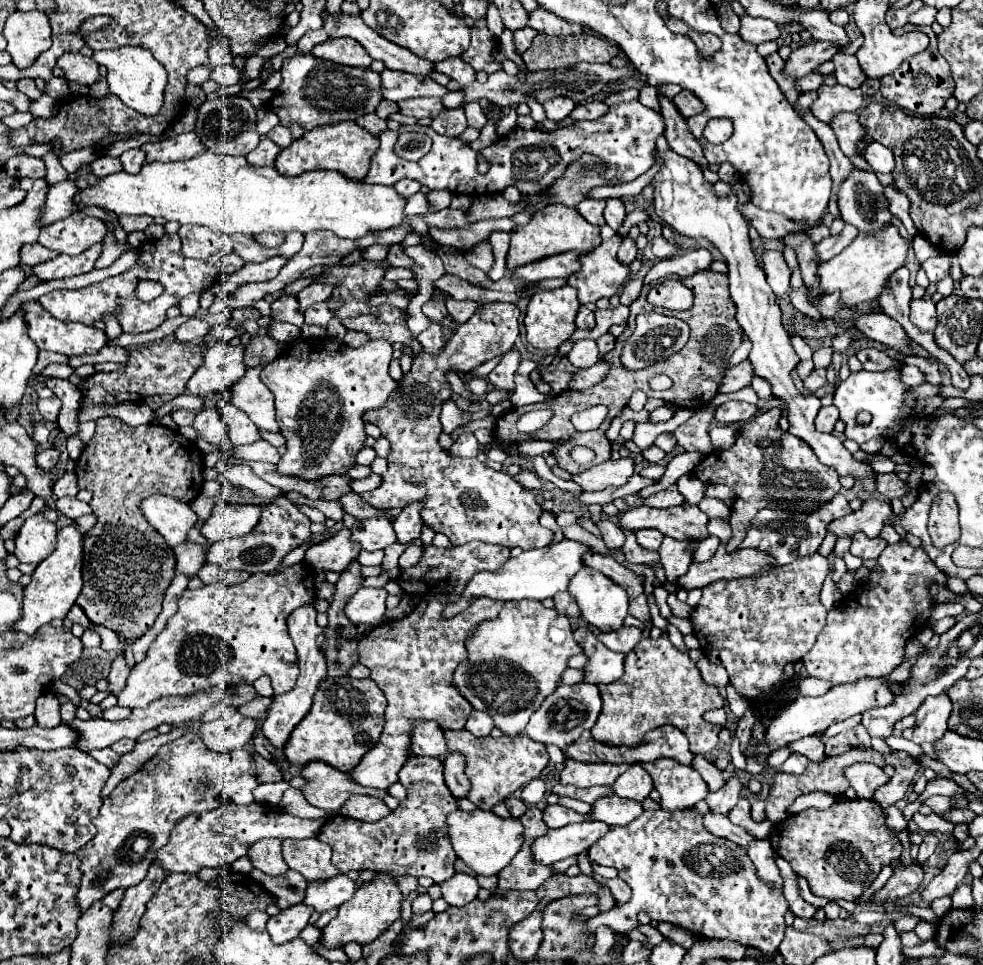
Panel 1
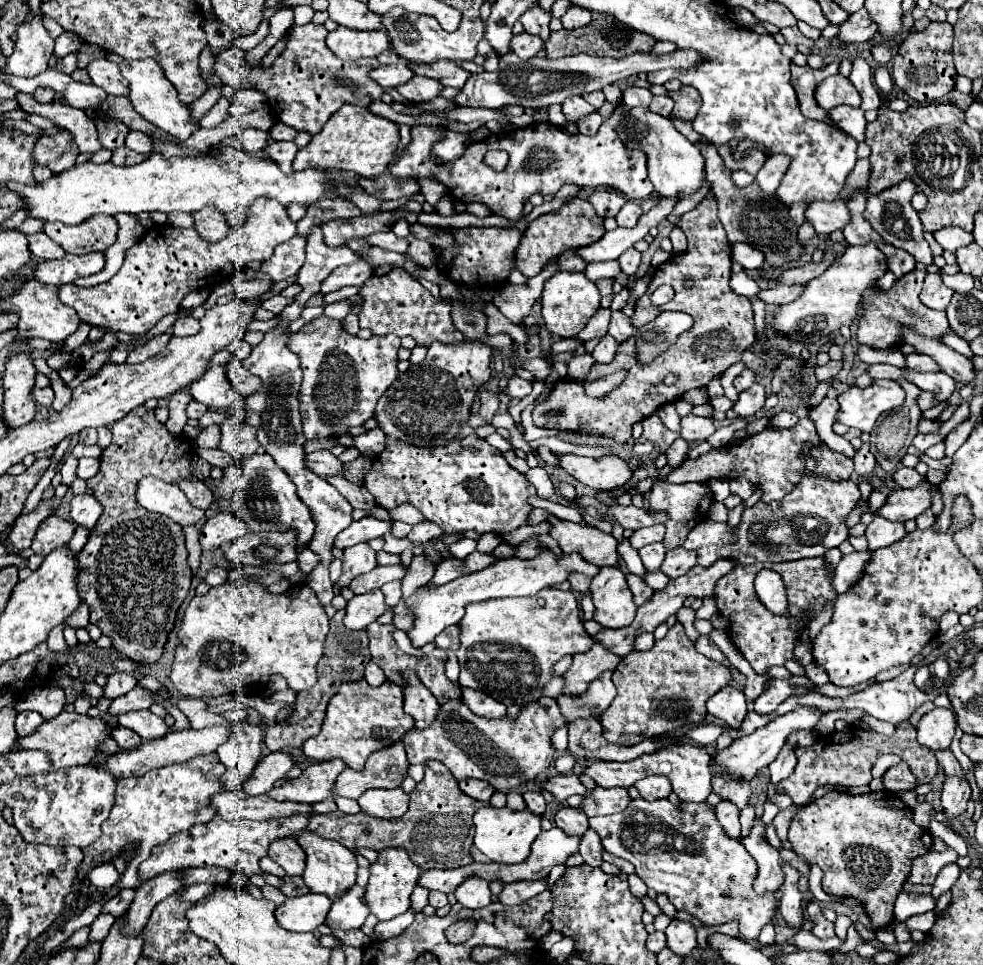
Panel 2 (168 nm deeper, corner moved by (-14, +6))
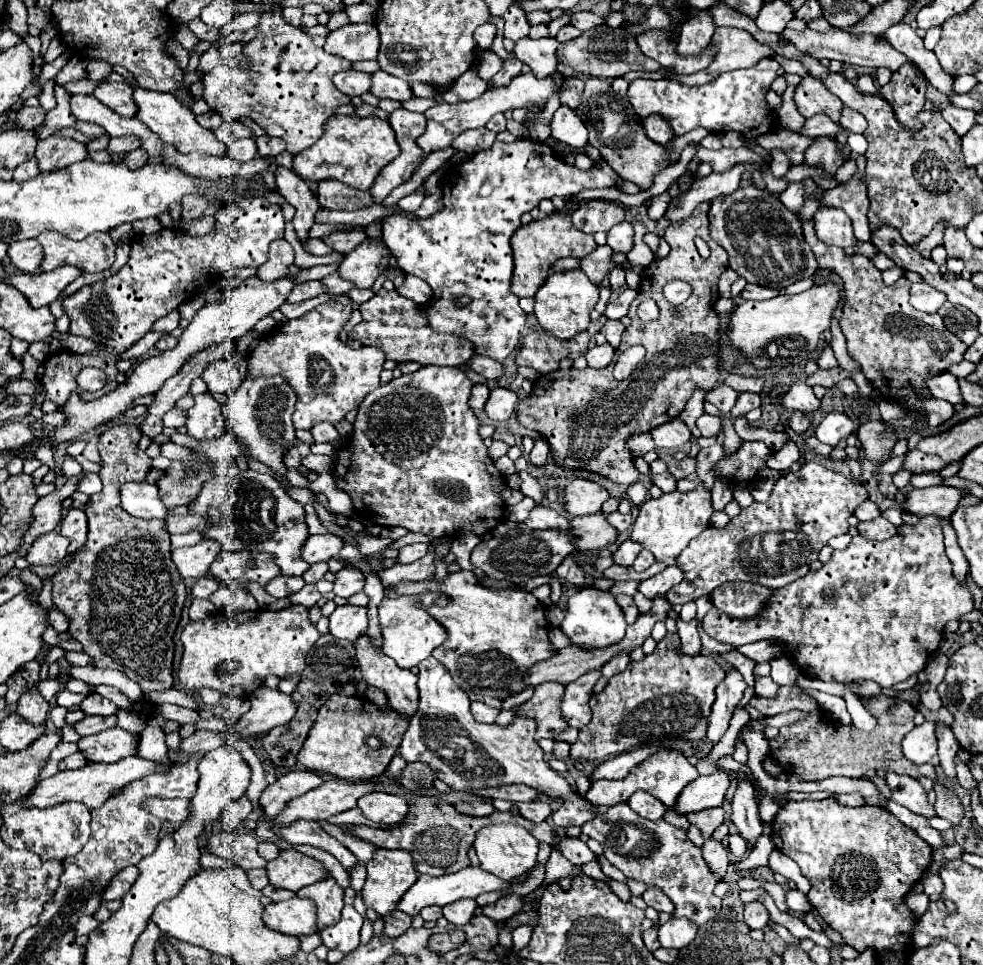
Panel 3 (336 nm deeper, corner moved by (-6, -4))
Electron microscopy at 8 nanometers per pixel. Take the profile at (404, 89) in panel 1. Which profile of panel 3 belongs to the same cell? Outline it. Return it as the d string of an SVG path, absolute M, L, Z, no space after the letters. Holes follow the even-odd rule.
M346 70L346 72L340 72L334 76L334 84L338 86L338 90L342 90L348 96L362 96L362 94L370 92L372 74Z

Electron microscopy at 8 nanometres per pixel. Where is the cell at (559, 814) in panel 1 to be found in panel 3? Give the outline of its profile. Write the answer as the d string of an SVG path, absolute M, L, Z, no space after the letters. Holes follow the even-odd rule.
M562 836L558 842L560 852L576 866L586 864L590 860L594 860L594 852L580 840L580 838L570 838L570 836Z

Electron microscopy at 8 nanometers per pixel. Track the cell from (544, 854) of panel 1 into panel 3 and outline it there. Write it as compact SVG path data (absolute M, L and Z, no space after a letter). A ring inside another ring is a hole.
M468 866L468 868L464 868L464 870L456 872L456 874L446 874L446 876L438 876L438 878L434 878L434 876L420 876L414 882L414 886L402 896L402 902L398 902L398 910L406 912L410 916L416 916L424 906L430 906L430 904L446 906L446 904L456 902L460 898L478 898L484 892L510 892L510 888L514 884L522 884L528 878L530 878L530 874L526 872L526 874L514 878L512 882L506 882L506 880L502 880L502 878L482 870L482 868L472 868L472 866Z

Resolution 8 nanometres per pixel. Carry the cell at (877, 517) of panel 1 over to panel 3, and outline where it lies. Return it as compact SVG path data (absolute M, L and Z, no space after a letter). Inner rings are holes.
M930 486L930 488L914 488L912 492L906 494L904 500L904 512L906 514L916 514L916 516L940 516L948 518L956 506L958 500L966 492L958 488L948 488L948 486Z

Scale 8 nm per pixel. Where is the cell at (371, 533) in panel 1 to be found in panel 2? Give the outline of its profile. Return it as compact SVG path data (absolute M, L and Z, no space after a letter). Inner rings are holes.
M366 516L362 520L356 520L352 522L348 528L344 528L336 540L334 540L334 548L338 550L344 550L348 546L354 546L354 544L360 544L360 542L368 542L372 538L380 538L384 536L386 532L390 530L390 524L388 522L380 522L372 516Z

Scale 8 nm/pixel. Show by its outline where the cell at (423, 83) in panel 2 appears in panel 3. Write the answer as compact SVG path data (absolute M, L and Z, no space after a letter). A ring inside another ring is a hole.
M384 70L374 72L372 94L378 96L378 98L390 98L390 100L400 100L400 102L414 98L414 92L412 92L408 82L396 78L396 76L392 76Z

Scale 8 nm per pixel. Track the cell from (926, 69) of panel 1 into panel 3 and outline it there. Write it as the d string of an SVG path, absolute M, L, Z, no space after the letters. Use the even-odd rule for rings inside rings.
M910 60L892 74L892 82L880 88L882 98L890 102L890 106L894 108L896 120L904 128L912 130L920 126L916 122L916 114L924 108L926 86L928 86L926 78L918 74L918 66Z

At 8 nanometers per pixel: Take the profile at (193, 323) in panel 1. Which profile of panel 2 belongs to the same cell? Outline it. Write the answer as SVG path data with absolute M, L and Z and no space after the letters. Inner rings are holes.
M192 316L178 318L176 324L172 326L174 336L190 336L190 334L196 334L196 332L200 332L200 322L194 320Z

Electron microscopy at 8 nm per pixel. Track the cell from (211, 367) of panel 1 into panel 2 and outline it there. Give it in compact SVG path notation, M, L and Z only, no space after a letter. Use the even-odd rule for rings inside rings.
M226 364L212 366L198 382L192 384L190 394L194 400L206 404L212 410L226 410L238 398L238 394L230 386Z

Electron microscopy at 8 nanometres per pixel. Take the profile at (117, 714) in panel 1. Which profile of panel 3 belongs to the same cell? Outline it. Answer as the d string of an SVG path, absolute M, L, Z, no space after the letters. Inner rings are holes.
M146 726L140 732L140 742L138 742L138 756L150 758L154 762L164 762L166 760L166 742L164 742L164 732L162 728L152 728Z

